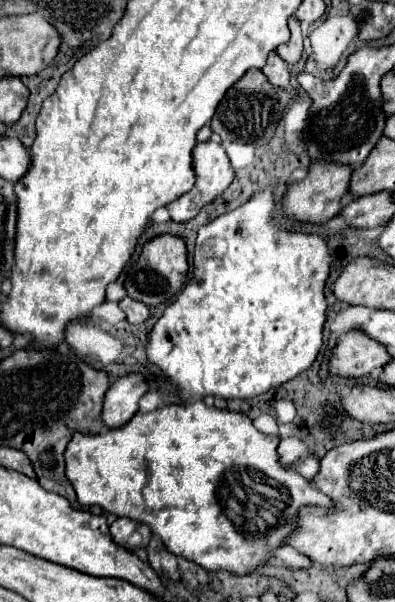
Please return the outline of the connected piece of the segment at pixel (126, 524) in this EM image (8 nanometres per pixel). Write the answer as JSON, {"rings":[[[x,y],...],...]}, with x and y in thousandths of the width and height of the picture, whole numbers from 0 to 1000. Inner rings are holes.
{"rings":[[[299,860],[278,874],[284,897],[294,897],[294,904],[304,904],[309,910],[329,910],[329,890],[339,884],[354,884],[354,870],[344,864],[329,864],[329,860]]]}

